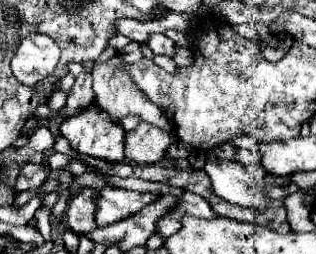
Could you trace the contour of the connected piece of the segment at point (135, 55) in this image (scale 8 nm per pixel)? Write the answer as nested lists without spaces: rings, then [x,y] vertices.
[[[129,42],[129,44],[119,52],[119,56],[123,58],[123,62],[135,62],[135,60],[139,60],[143,54],[141,54],[141,48],[139,48],[137,42]]]

